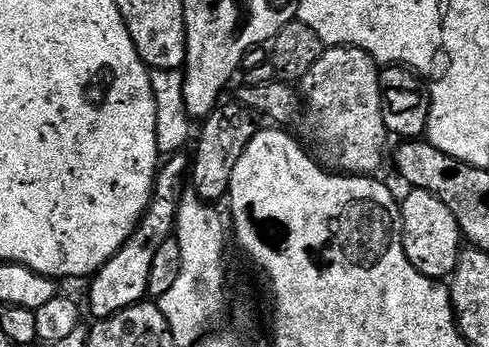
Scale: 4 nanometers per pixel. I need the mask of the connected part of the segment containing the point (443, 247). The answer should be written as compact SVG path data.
M414 189L406 192L407 196L401 199L401 230L403 233L403 248L409 257L411 264L425 277L436 281L446 280L455 274L455 267L459 264L461 254L461 232L457 225L457 217L445 206L436 195L428 191L416 191Z

